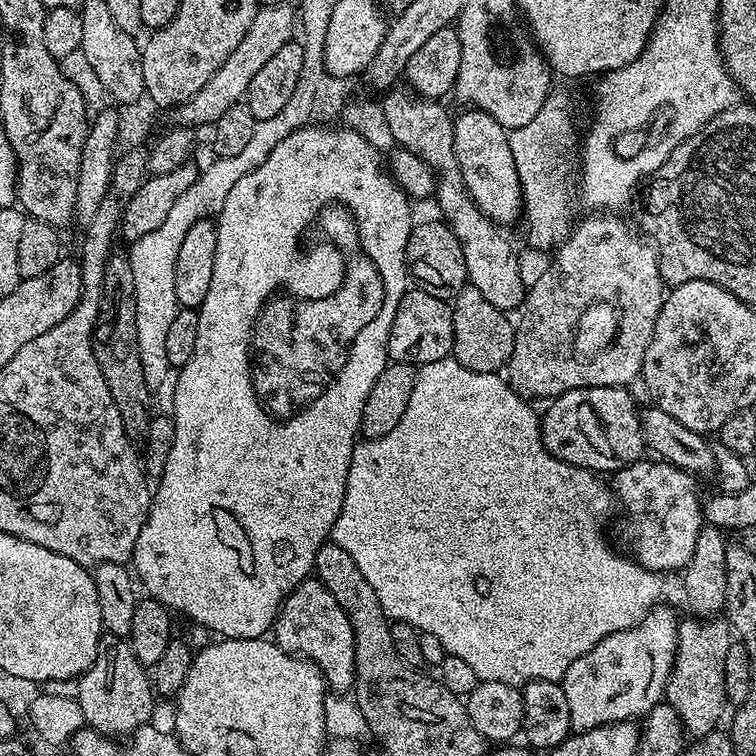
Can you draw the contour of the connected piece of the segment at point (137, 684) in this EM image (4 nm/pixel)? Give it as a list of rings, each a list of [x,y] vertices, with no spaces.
[[[101,636],[98,654],[79,677],[79,682],[80,689],[75,700],[82,708],[85,725],[95,732],[113,738],[128,738],[151,721],[148,719],[152,716],[154,684],[149,669],[138,662],[131,643],[125,637]]]

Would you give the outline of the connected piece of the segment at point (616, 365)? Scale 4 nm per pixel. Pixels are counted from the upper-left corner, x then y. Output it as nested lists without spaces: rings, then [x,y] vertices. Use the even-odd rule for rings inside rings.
[[[596,214],[586,219],[577,229],[573,229],[567,237],[555,249],[556,257],[548,264],[548,269],[537,278],[531,281],[526,292],[526,303],[523,305],[524,317],[516,324],[516,337],[514,338],[514,350],[512,357],[506,365],[506,379],[512,388],[522,397],[533,398],[532,396],[548,396],[555,398],[562,393],[575,388],[582,387],[625,387],[631,385],[631,380],[641,375],[644,367],[644,355],[646,346],[654,334],[654,322],[660,313],[660,307],[664,304],[666,285],[660,277],[660,257],[656,255],[656,249],[647,239],[640,240],[641,233],[635,227],[631,228],[624,220],[619,220],[616,214]]]

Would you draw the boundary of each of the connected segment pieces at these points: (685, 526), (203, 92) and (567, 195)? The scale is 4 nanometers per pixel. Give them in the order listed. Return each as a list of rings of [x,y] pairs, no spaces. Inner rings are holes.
[[[656,462],[645,468],[624,467],[615,473],[614,496],[618,508],[624,511],[624,536],[628,539],[627,551],[636,563],[651,572],[665,574],[683,570],[694,554],[698,534],[705,527],[702,496],[696,493],[691,472],[675,468],[669,463]]]
[[[272,4],[269,8],[257,7],[254,22],[250,22],[250,30],[234,46],[234,54],[230,54],[226,63],[217,70],[209,82],[198,90],[197,94],[191,96],[186,102],[179,104],[171,111],[179,127],[197,129],[198,126],[213,125],[218,118],[230,108],[239,103],[248,92],[250,81],[266,66],[267,61],[277,50],[282,50],[282,46],[293,43],[298,32],[298,12],[295,7],[288,4]]]
[[[559,90],[549,92],[542,110],[538,110],[526,126],[511,129],[508,141],[524,191],[522,220],[528,223],[528,240],[536,248],[551,249],[570,232],[568,219],[572,216],[572,192],[574,196],[574,149],[578,144],[571,98]]]

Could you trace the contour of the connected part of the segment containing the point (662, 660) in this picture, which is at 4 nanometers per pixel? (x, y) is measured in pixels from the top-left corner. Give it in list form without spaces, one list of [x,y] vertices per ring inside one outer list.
[[[665,606],[647,612],[634,628],[602,638],[582,658],[566,670],[562,681],[566,702],[570,702],[570,722],[576,732],[585,732],[603,724],[635,721],[647,717],[664,700],[664,687],[676,661],[678,616]]]

